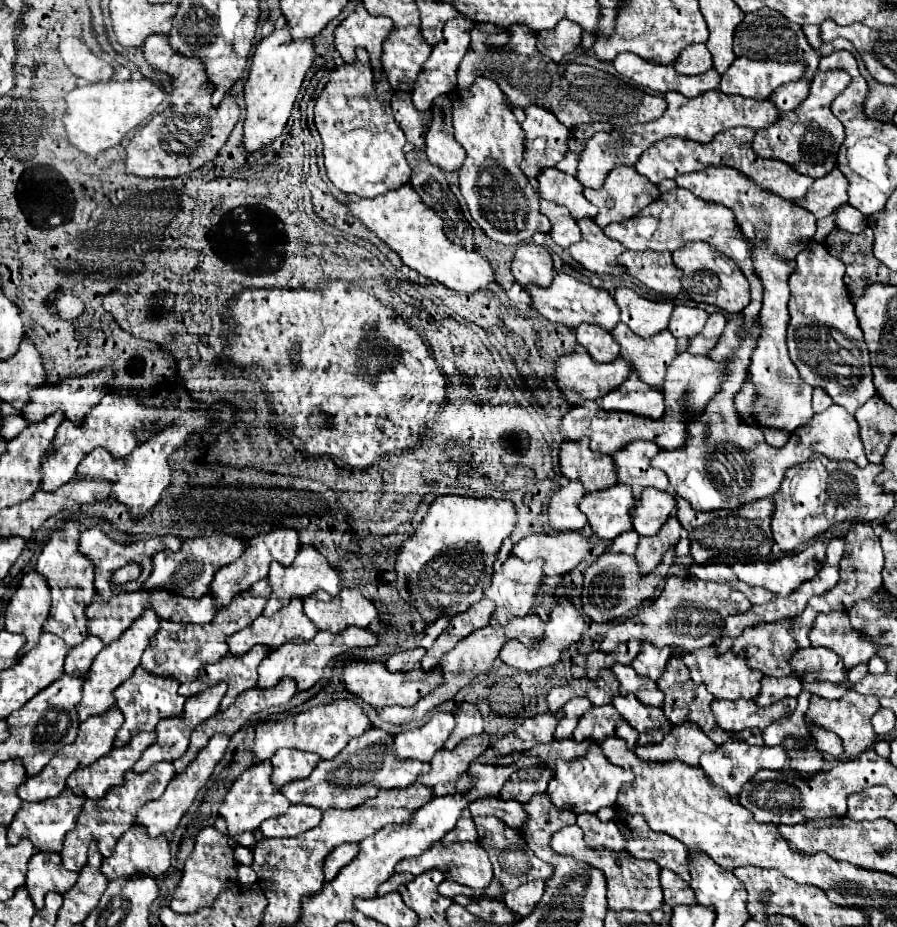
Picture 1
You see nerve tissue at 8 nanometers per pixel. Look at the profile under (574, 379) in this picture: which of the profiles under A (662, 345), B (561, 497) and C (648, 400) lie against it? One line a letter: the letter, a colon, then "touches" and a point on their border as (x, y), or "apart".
A: touches (626, 362)
B: apart
C: touches (617, 385)

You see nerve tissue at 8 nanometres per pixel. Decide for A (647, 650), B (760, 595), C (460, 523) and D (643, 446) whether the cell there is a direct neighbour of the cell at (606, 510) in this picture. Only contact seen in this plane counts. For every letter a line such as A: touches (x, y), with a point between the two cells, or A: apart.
A: apart
B: apart
C: apart
D: touches (630, 489)

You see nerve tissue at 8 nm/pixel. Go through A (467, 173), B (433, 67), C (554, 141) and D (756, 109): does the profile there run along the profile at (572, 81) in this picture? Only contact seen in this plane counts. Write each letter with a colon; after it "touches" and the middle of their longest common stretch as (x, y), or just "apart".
A: touches (495, 82)
B: touches (469, 43)
C: touches (550, 111)
D: touches (652, 119)

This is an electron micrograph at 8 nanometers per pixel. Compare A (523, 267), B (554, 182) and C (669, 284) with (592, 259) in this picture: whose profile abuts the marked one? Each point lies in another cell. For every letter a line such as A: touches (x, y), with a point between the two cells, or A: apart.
A: apart
B: touches (583, 217)
C: touches (619, 263)

